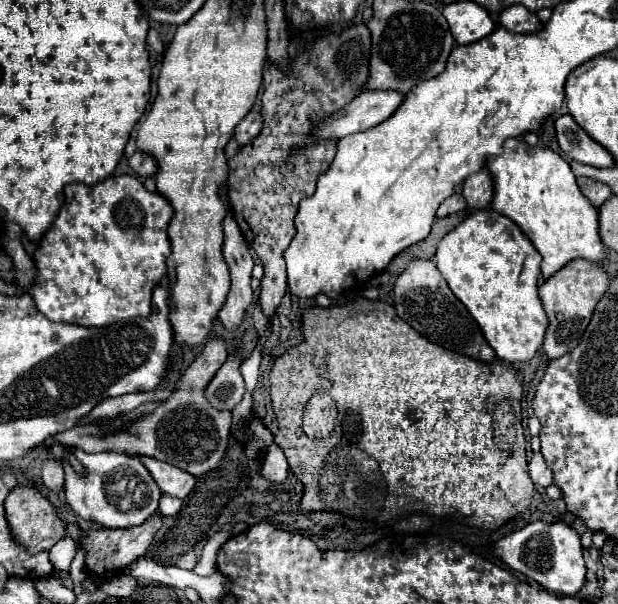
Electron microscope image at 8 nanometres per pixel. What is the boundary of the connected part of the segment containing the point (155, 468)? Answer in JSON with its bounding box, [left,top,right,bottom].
[131,455,195,499]

